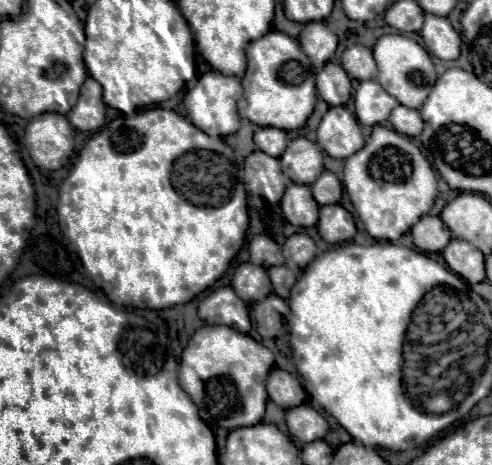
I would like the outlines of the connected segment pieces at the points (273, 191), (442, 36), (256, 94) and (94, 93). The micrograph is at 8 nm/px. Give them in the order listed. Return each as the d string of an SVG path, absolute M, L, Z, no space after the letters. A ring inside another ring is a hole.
M254 151L246 157L244 183L252 195L258 195L268 203L278 203L290 181L282 173L276 157L266 155L264 151Z
M426 15L424 27L420 31L428 51L442 61L452 61L460 57L460 35L452 29L446 17Z
M270 31L248 45L246 57L247 69L241 80L243 96L238 101L240 117L262 127L278 127L286 131L302 127L314 111L316 87L312 63L304 51L300 51L298 41L286 33Z
M88 77L80 89L80 99L68 113L68 121L80 131L96 131L106 121L106 105L102 101L102 87Z

